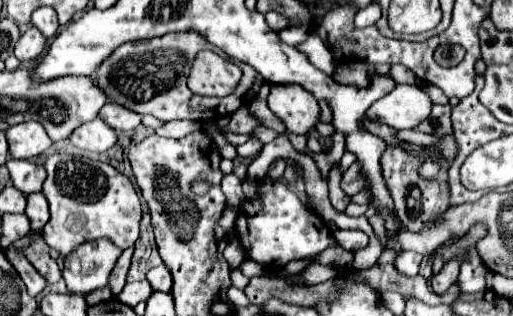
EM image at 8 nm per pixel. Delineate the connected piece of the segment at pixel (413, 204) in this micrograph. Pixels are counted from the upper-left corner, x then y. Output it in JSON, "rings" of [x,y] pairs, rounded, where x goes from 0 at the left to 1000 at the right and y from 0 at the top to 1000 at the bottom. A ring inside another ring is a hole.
{"rings":[[[764,459],[745,491],[741,528],[745,528],[749,579],[752,579],[756,604],[760,604],[764,636],[768,636],[768,661],[772,661],[784,712],[795,731],[819,731],[830,712],[830,699],[850,693],[858,674],[865,674],[873,661],[873,617],[877,617],[873,528],[877,528],[877,516],[873,516],[873,503],[862,491],[862,478],[854,465],[834,459],[834,465],[819,472],[815,484],[795,484],[780,459]],[[834,503],[850,503],[854,522],[858,522],[858,547],[850,560],[842,560],[842,566],[827,566],[815,547],[819,522],[827,509],[834,509]]]}

